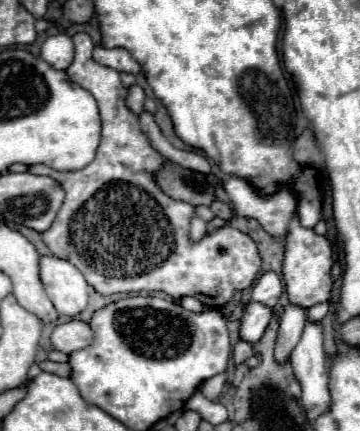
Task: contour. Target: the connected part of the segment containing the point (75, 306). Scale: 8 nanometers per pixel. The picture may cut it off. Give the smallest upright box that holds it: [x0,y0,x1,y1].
[40,257,88,317]

